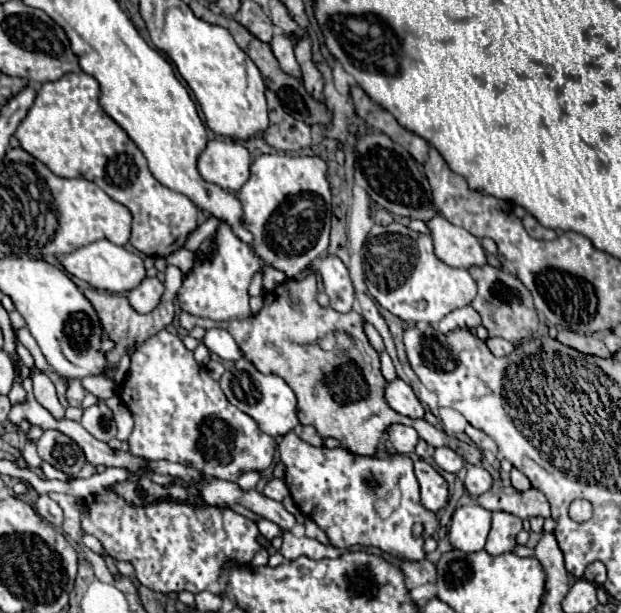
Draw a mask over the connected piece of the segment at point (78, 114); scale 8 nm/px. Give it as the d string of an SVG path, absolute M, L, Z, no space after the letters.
M66 73L58 81L44 83L36 91L26 119L16 129L20 147L58 177L84 177L114 201L126 205L134 217L130 243L146 255L168 257L184 247L188 235L198 227L198 209L186 195L154 179L142 151L126 131L104 113L98 97L100 85L88 73Z

